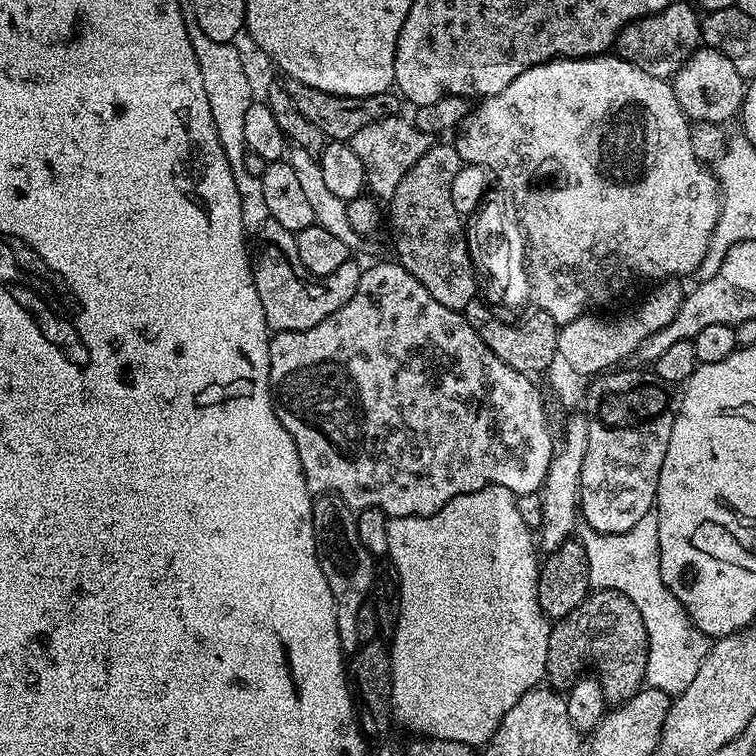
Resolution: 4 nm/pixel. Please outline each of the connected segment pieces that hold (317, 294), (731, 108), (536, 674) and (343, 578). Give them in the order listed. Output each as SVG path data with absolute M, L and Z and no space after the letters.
M271 218L264 223L255 240L251 257L252 277L258 298L262 298L262 314L266 314L266 322L273 333L310 330L310 326L318 326L318 322L330 318L334 310L346 306L346 302L354 298L362 271L361 265L355 264L355 259L342 262L342 266L329 276L311 275L306 266L302 266L302 258L298 258L293 232L278 226L278 222Z
M699 47L672 77L671 86L678 104L689 121L714 121L719 124L739 115L746 81L731 61L713 48Z
M497 484L477 492L467 492L456 496L445 504L433 516L393 516L388 521L387 559L397 568L400 579L401 613L398 614L396 630L390 637L392 657L392 712L395 723L405 724L410 731L421 737L432 737L437 740L466 742L473 746L488 743L500 725L501 718L508 713L531 688L537 687L546 676L546 650L550 646L552 624L545 616L542 606L538 606L538 578L540 576L541 557L538 555L538 544L534 539L533 529L518 514L516 495Z
M317 495L313 501L312 521L322 574L326 574L326 582L334 594L340 646L345 653L352 654L358 648L358 614L369 599L375 578L374 557L362 546L362 538L358 538L356 512L340 496Z

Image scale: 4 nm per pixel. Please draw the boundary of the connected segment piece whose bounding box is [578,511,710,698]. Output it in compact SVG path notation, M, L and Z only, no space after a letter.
M655 511L648 512L646 518L630 526L630 530L613 536L595 532L590 525L581 523L578 539L586 550L592 588L605 588L626 594L626 598L638 606L638 614L642 614L648 639L648 661L644 675L647 687L662 690L673 698L679 696L698 675L708 653L710 640L697 630L682 602L678 602L678 598L670 594L666 582L662 582L658 518Z

